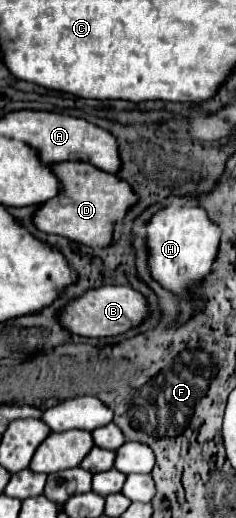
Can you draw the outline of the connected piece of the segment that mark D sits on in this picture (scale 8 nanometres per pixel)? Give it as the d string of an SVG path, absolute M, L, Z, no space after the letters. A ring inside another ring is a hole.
M56 162L50 166L54 176L60 180L60 194L38 206L32 214L32 222L40 232L66 236L86 246L108 246L112 244L112 228L118 216L124 216L126 208L136 202L132 188L114 174L96 170L84 162Z

